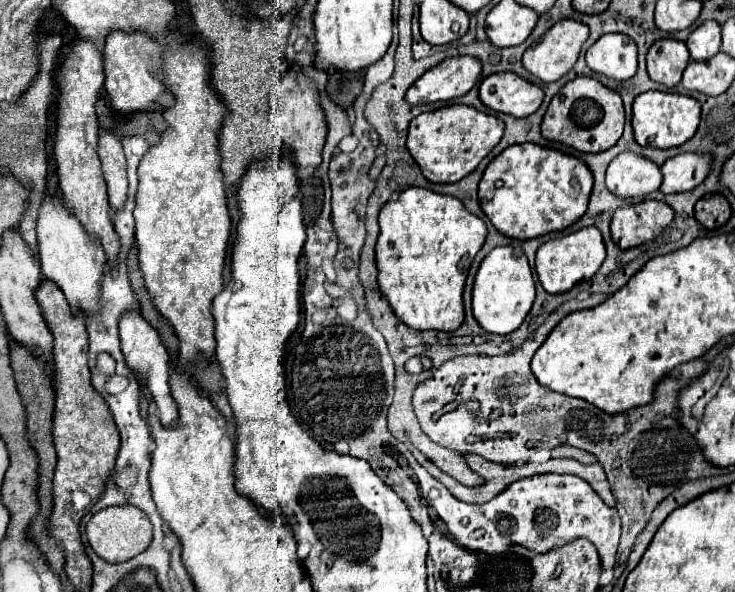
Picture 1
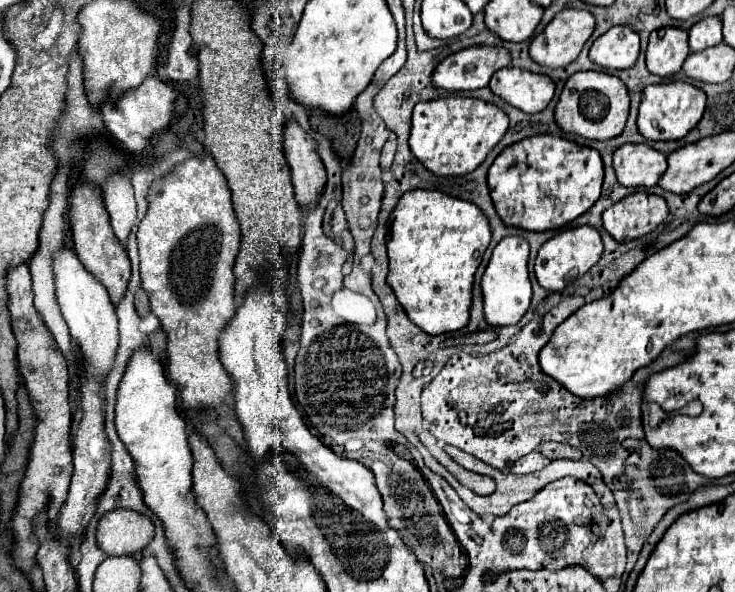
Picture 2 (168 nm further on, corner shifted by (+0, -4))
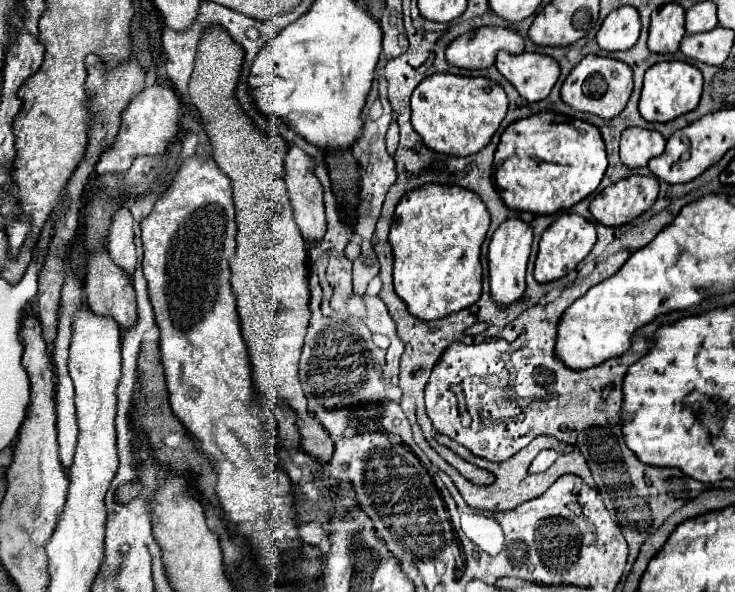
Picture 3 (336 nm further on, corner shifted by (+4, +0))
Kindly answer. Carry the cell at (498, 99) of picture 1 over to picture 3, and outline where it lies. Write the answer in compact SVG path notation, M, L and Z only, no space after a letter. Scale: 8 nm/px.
M522 52L516 56L498 54L496 68L528 102L548 98L552 86L560 76L560 68L554 58L530 52Z

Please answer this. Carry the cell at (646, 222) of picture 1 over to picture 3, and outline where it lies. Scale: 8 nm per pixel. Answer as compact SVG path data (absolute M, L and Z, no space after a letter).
M630 176L596 194L590 212L604 226L624 226L650 210L656 196L658 180L654 176Z

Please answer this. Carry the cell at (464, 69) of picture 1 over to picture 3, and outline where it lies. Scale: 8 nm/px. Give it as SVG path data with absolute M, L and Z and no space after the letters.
M480 28L456 38L448 50L446 60L450 66L462 70L490 68L500 50L508 54L524 52L524 38L512 28Z

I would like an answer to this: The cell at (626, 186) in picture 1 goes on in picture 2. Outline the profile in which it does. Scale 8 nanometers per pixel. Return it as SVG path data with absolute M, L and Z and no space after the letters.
M624 144L614 152L614 170L622 186L656 186L666 170L666 156L648 144Z

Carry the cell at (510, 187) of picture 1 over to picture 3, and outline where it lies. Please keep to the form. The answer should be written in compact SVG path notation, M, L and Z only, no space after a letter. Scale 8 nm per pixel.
M542 112L522 118L504 130L494 158L494 184L510 210L554 214L590 196L598 188L606 166L604 142L596 126Z

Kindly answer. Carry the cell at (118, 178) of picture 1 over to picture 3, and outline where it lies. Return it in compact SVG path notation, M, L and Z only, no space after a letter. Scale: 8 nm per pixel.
M126 206L118 208L112 216L112 224L108 230L108 252L116 264L120 264L128 276L136 266L136 250L134 250L134 232L132 232L132 214Z

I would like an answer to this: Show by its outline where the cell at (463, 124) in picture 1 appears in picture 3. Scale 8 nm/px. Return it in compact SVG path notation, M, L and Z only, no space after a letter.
M434 74L412 94L412 126L428 150L448 156L470 156L488 146L506 116L506 108L504 90L488 78Z

